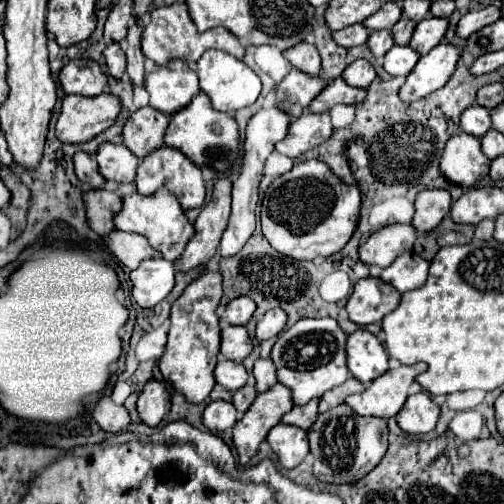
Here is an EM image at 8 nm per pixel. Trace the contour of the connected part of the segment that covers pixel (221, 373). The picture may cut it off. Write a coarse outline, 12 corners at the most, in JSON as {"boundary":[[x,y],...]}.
{"boundary":[[219,361],[215,379],[235,393],[247,383],[243,363]]}

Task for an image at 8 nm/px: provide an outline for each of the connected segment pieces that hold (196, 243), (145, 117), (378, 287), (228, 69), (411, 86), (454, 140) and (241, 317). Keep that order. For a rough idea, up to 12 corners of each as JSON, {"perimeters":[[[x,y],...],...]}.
{"perimeters":[[[231,181],[215,183],[195,237],[177,259],[181,273],[207,265],[231,215]],[[137,109],[123,127],[125,145],[141,159],[163,147],[169,117]],[[365,277],[345,305],[357,325],[381,321],[401,293]],[[223,51],[197,61],[199,87],[217,111],[253,105],[261,81]],[[437,45],[419,57],[399,97],[419,101],[441,89],[455,71],[459,51]],[[453,135],[441,173],[473,187],[489,173],[479,139]],[[249,297],[233,299],[225,313],[225,325],[247,325],[255,313]]]}

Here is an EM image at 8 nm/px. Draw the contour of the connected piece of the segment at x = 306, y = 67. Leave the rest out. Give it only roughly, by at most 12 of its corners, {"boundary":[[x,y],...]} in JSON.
{"boundary":[[311,43],[283,51],[293,67],[319,75],[321,59]]}

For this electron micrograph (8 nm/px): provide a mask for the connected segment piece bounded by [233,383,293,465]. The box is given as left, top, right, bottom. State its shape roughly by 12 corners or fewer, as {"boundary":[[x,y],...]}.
{"boundary":[[281,383],[257,395],[233,427],[239,465],[291,407]]}

